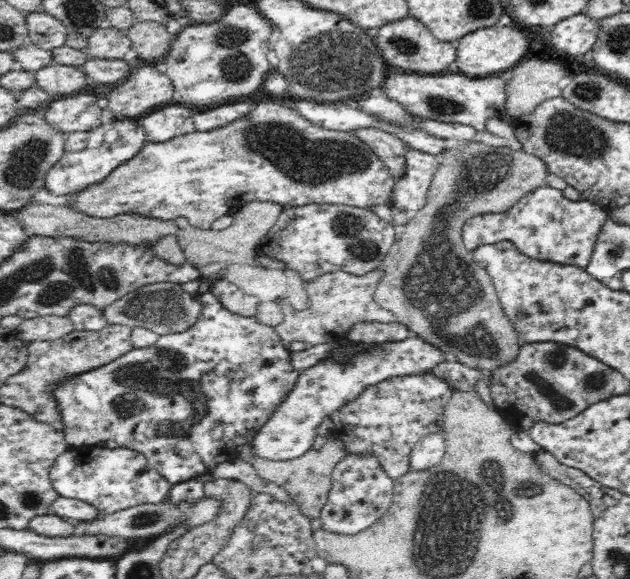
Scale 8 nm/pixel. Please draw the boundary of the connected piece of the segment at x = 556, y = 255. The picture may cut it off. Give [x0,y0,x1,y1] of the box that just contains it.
[463,184,609,269]

